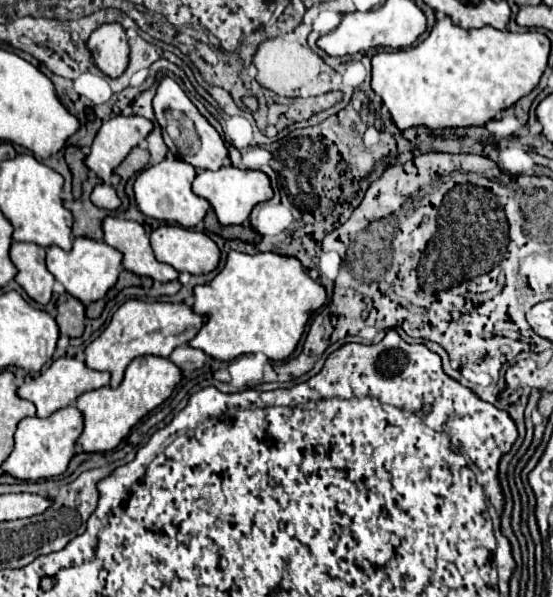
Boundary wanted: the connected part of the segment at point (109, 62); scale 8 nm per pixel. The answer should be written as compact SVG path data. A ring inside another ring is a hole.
M105 23L97 27L87 47L93 55L95 65L107 75L107 77L119 77L127 63L129 63L129 45L125 29L119 23Z

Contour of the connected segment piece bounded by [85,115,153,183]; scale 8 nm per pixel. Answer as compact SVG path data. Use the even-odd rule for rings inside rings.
M117 115L105 121L97 131L97 137L91 145L91 153L85 159L85 165L107 183L111 179L113 169L151 131L153 131L153 123L139 115L131 115L131 117Z

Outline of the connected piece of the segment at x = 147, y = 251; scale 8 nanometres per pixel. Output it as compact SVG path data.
M107 217L103 221L103 231L105 231L103 241L123 253L123 267L127 271L151 277L161 283L169 283L179 277L179 273L173 267L155 259L149 237L139 223Z

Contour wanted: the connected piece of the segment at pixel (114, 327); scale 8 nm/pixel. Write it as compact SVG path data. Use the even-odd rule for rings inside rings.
M139 299L125 301L111 317L111 323L105 331L87 345L85 349L85 363L95 371L109 371L111 373L111 387L117 387L123 381L123 373L127 365L141 355L161 355L169 357L171 351L179 345L187 345L199 329L205 325L207 315L195 313L185 303L147 303Z

